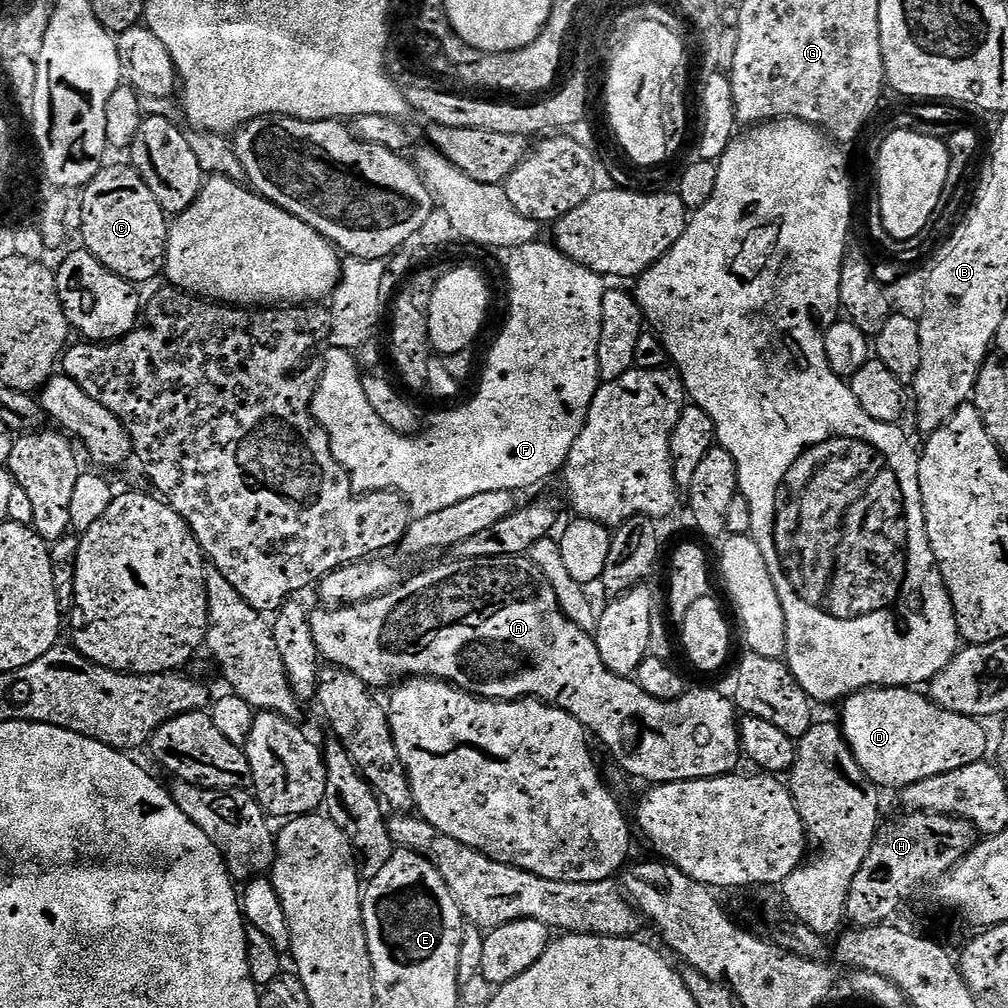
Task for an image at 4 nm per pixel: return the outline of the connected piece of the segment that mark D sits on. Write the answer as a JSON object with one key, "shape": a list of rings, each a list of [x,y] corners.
{"shape":[[[912,686],[903,688],[863,688],[860,692],[843,701],[844,713],[838,719],[839,727],[844,734],[844,741],[850,746],[858,766],[868,775],[876,787],[881,790],[895,788],[901,790],[912,783],[923,779],[934,778],[935,775],[946,774],[948,771],[959,770],[962,766],[979,764],[989,755],[988,732],[979,719],[960,716],[940,707],[935,700],[924,696],[923,691]]]}

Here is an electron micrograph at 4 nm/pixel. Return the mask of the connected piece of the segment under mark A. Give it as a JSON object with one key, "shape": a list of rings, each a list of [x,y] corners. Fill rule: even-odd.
{"shape":[[[527,555],[523,556],[503,556],[502,558],[470,558],[469,560],[458,560],[455,558],[449,559],[449,564],[440,564],[437,568],[428,568],[425,572],[420,572],[417,576],[412,576],[409,578],[401,579],[400,583],[396,585],[396,587],[391,588],[389,592],[383,592],[380,596],[375,596],[374,598],[370,598],[366,602],[362,602],[361,604],[350,604],[347,606],[320,606],[320,609],[313,611],[311,613],[310,619],[312,621],[312,633],[314,634],[314,642],[318,646],[318,650],[320,651],[321,657],[331,667],[333,668],[341,668],[342,670],[350,670],[350,674],[354,674],[358,678],[362,678],[362,682],[366,682],[368,687],[373,690],[379,690],[379,688],[384,688],[387,686],[391,680],[396,680],[395,682],[403,681],[405,678],[431,678],[434,680],[445,680],[447,684],[452,684],[455,688],[461,688],[464,692],[470,693],[472,696],[478,696],[482,700],[540,700],[543,704],[553,704],[555,708],[560,708],[566,714],[570,714],[571,716],[578,721],[585,730],[587,730],[593,737],[596,736],[598,739],[604,743],[604,748],[609,752],[610,755],[616,759],[616,764],[621,768],[624,772],[629,772],[632,776],[637,776],[640,780],[649,780],[647,783],[649,785],[655,786],[657,784],[669,784],[670,782],[678,782],[679,780],[705,780],[706,778],[710,778],[711,776],[717,778],[723,778],[729,774],[735,773],[737,771],[736,763],[739,760],[742,760],[742,749],[740,746],[740,726],[738,723],[738,709],[733,703],[731,699],[728,700],[723,696],[720,692],[715,692],[712,688],[696,688],[693,690],[686,690],[683,694],[677,698],[677,700],[670,701],[660,701],[658,698],[651,697],[650,694],[644,691],[642,686],[637,684],[635,679],[619,676],[618,674],[614,674],[610,669],[606,666],[606,662],[602,662],[602,654],[598,654],[598,646],[596,645],[596,637],[593,635],[591,631],[586,629],[582,629],[575,624],[574,621],[571,621],[570,618],[567,617],[567,614],[563,612],[560,608],[558,595],[555,594],[554,586],[550,581],[547,580],[546,574],[543,573],[543,570],[540,569],[532,559],[530,559]]]}

